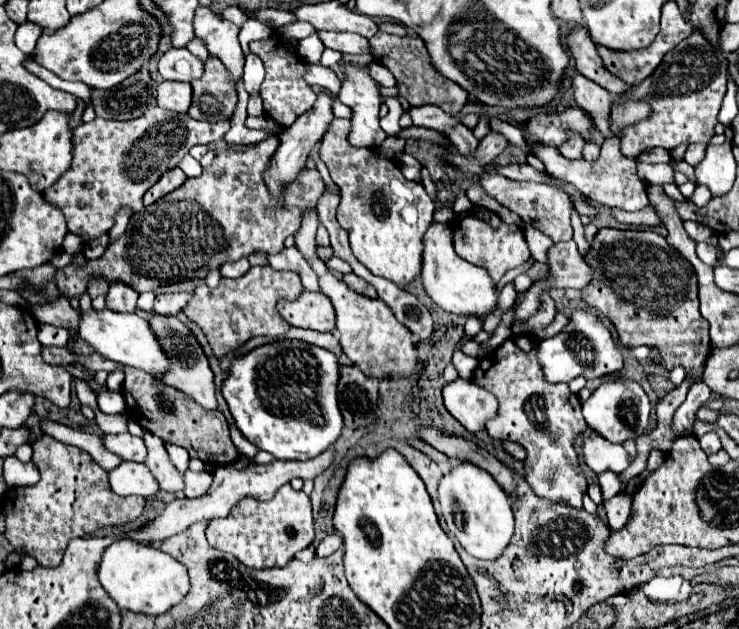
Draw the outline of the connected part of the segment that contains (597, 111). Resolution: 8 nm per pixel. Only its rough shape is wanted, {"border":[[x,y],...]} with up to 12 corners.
{"border":[[574,76],[576,102],[596,128],[608,134],[612,94],[596,82]]}

